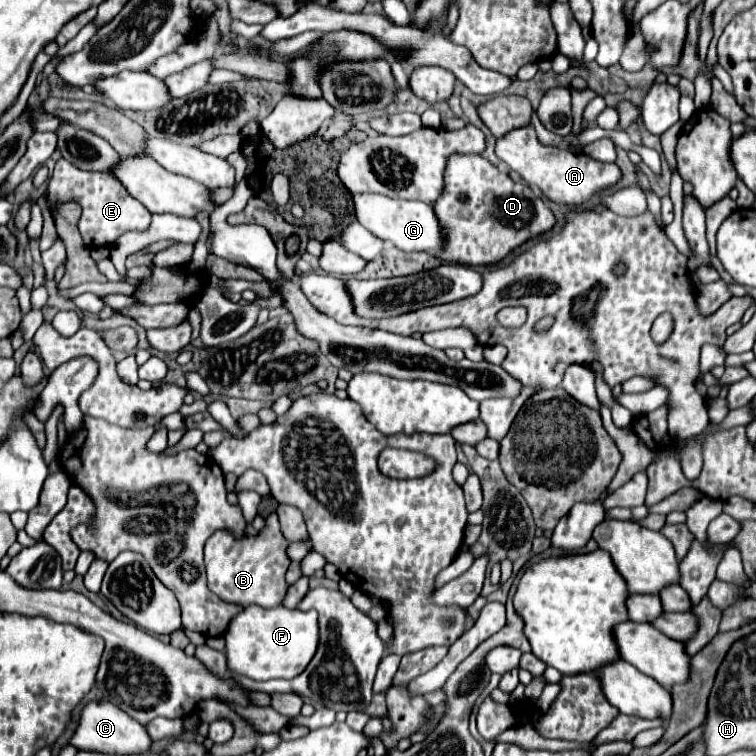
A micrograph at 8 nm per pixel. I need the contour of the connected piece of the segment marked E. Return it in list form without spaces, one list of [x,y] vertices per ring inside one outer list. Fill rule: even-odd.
[[[65,159],[57,161],[55,171],[47,183],[45,195],[49,209],[53,209],[55,203],[67,203],[67,201],[77,201],[81,205],[83,215],[79,221],[79,231],[87,245],[115,243],[123,233],[145,231],[151,225],[151,213],[139,201],[135,201],[135,197],[127,193],[123,183],[113,173],[81,171]]]

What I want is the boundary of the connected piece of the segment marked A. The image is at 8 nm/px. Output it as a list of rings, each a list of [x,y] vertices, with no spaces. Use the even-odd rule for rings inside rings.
[[[531,125],[523,129],[515,129],[501,139],[497,139],[495,153],[501,161],[505,161],[513,171],[517,171],[529,187],[537,187],[547,195],[549,201],[557,205],[577,207],[579,203],[589,201],[593,195],[603,193],[605,189],[617,185],[623,179],[621,169],[615,163],[601,163],[585,153],[569,153],[557,147],[543,145],[537,139],[537,133]]]

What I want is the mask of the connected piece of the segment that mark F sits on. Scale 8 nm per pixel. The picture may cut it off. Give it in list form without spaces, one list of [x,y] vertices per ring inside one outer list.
[[[249,605],[229,623],[223,637],[227,641],[225,655],[231,673],[245,675],[255,681],[293,679],[303,673],[317,651],[317,613],[287,607],[263,609],[259,605]]]

